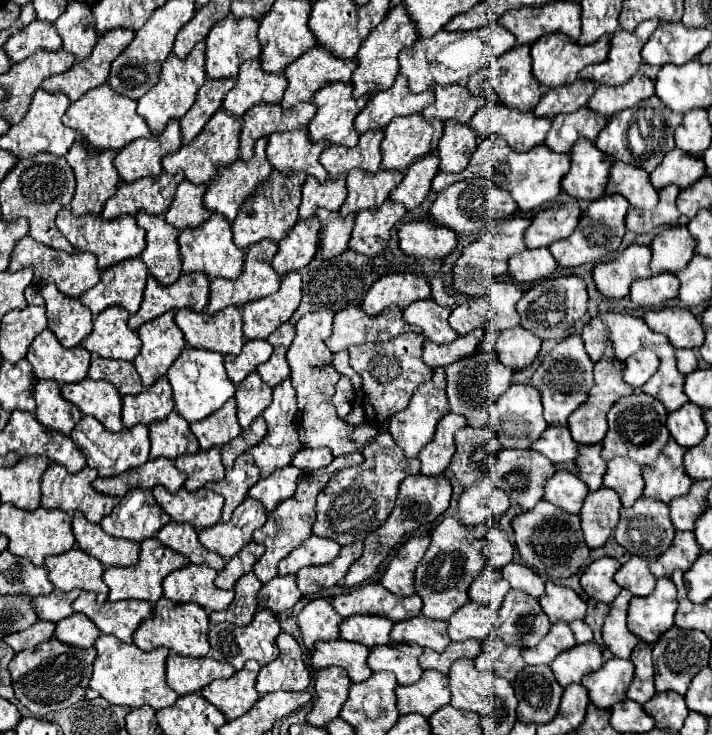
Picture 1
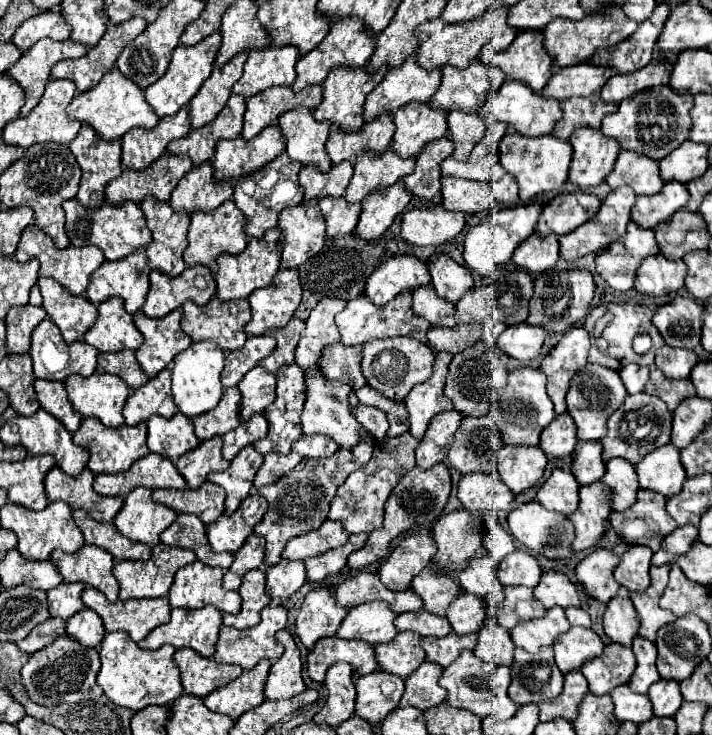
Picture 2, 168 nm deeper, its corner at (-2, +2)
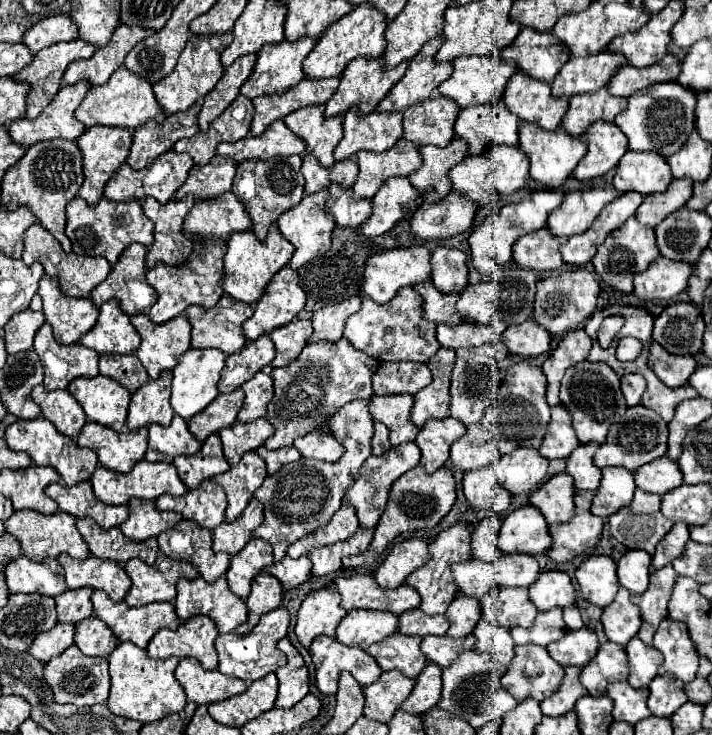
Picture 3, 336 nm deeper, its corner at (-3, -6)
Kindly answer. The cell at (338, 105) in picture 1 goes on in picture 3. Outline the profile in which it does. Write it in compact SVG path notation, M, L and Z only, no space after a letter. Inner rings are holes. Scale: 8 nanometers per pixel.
M354 59L354 63L350 63L350 67L346 67L346 71L342 73L340 77L340 85L336 89L336 93L332 95L332 99L326 103L326 111L324 115L326 117L334 117L334 115L342 115L346 113L348 109L356 107L358 115L366 115L366 113L372 113L378 103L386 97L386 93L390 91L390 87L404 75L406 71L406 65L408 63L400 63L398 67L394 67L392 71L388 69L382 69L384 61L382 59Z

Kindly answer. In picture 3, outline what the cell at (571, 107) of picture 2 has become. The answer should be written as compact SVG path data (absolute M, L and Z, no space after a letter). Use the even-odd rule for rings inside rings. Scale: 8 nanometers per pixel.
M606 89L586 95L570 97L570 107L564 115L562 127L568 135L580 135L594 121L612 121L626 109L626 99L612 97Z

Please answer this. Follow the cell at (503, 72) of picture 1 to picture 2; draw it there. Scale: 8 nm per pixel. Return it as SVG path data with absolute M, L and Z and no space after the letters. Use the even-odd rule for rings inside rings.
M521 31L501 53L483 53L483 59L497 65L509 79L521 79L533 91L541 91L553 73L553 57L545 51L541 31Z

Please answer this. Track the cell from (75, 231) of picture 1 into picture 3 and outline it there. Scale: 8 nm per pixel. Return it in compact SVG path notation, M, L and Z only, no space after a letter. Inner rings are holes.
M76 197L66 207L66 235L72 241L72 251L78 255L100 255L108 259L110 265L118 261L122 251L132 243L140 243L144 247L152 245L152 221L144 215L142 205L138 201L116 203L110 199L100 199L96 205L88 205L84 199Z

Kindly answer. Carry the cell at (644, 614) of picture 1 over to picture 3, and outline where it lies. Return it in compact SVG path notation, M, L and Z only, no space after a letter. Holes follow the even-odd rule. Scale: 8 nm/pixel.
M666 565L662 569L652 569L650 573L650 585L642 595L632 595L630 601L636 603L642 611L642 627L638 631L638 637L646 643L652 645L652 637L658 629L658 623L668 617L668 599L672 595L672 587L676 581L676 571L672 565Z

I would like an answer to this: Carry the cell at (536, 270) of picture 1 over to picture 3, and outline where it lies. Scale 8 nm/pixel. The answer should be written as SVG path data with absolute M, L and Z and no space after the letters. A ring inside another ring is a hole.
M548 229L524 235L514 245L514 261L532 271L562 269L562 257L558 247L566 243L566 237L554 237Z

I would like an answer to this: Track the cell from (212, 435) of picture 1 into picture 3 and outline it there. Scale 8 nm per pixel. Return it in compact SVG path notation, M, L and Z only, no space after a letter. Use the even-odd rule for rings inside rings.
M236 389L232 393L220 393L214 403L210 403L210 407L206 407L206 411L202 411L200 415L194 415L188 421L190 433L204 443L206 437L210 437L212 433L220 433L224 427L232 427L236 421L236 415L242 407L244 401L244 391Z

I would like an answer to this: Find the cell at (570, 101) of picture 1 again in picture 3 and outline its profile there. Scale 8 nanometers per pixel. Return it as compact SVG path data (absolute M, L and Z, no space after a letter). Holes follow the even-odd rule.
M598 53L582 59L568 59L558 71L552 87L554 97L572 97L578 93L594 93L610 83L616 71L624 65L618 53Z

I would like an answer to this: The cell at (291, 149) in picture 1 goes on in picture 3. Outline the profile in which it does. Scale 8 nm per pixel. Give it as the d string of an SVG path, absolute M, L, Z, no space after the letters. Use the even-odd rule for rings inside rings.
M310 105L286 115L284 123L306 143L304 153L314 155L322 167L334 165L332 151L342 139L342 117L324 117L324 105Z

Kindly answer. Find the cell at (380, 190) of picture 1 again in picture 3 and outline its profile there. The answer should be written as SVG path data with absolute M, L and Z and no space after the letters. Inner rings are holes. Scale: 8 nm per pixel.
M400 139L384 153L358 151L358 167L360 173L352 187L354 199L372 199L390 177L412 175L420 167L420 153L418 147Z

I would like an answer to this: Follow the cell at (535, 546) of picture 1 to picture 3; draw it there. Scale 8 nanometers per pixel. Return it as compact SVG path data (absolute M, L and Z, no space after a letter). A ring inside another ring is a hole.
M522 507L512 511L500 529L498 547L504 553L544 555L552 547L548 523L536 507Z

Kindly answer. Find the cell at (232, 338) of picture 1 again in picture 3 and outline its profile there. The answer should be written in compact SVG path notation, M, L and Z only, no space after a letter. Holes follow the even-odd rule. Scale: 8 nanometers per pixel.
M222 295L220 301L204 311L200 309L198 305L190 305L186 309L186 317L192 325L192 347L200 347L200 349L206 349L206 347L216 347L220 349L222 353L230 355L230 353L238 353L244 345L246 345L246 337L242 333L242 323L254 313L254 309L248 305L248 303L242 303L242 301L234 301L232 297L228 295Z

